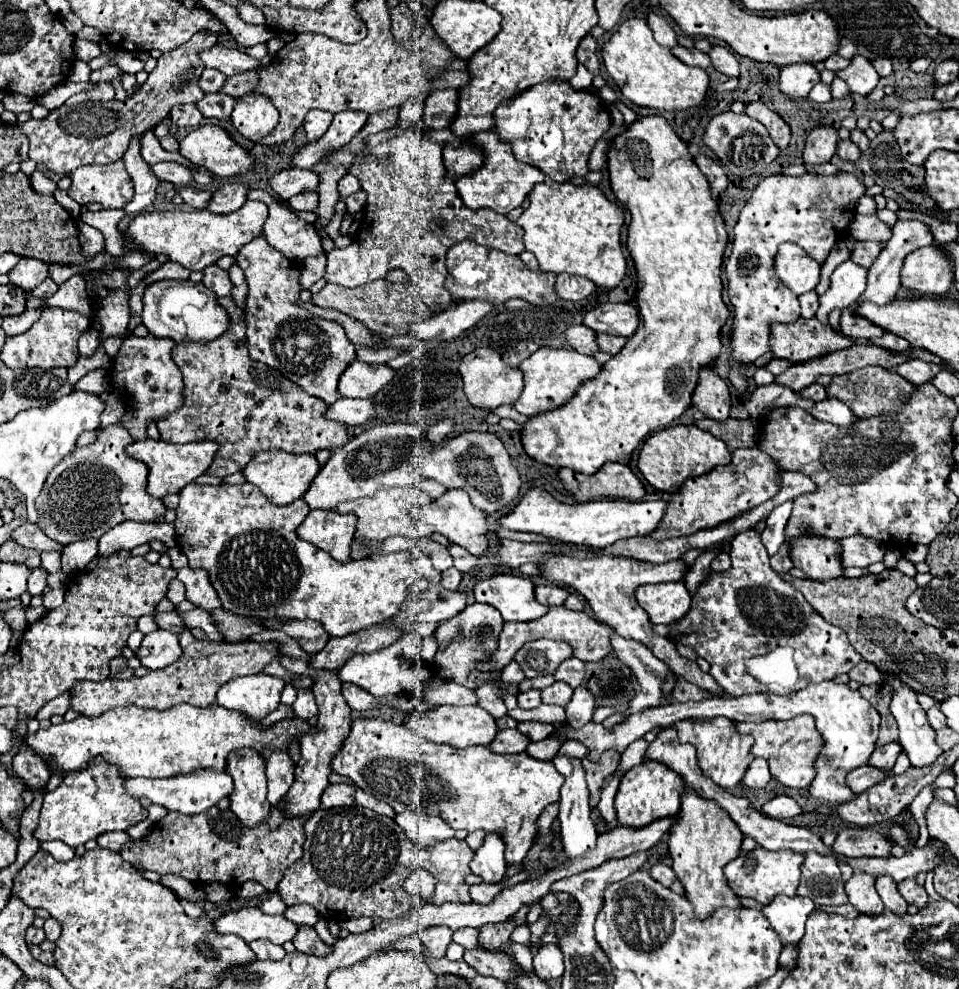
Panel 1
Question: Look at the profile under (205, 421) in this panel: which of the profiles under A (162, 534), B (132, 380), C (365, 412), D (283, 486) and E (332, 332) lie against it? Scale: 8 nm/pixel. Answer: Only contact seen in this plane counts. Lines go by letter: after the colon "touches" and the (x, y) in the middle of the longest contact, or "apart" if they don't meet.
A: apart
B: touches (183, 384)
C: touches (332, 419)
D: touches (277, 449)
E: touches (276, 368)

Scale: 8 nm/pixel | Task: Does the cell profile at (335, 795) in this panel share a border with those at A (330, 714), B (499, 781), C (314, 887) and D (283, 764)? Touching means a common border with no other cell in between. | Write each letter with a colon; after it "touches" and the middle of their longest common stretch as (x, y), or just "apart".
A: touches (321, 794)
B: touches (350, 782)
C: touches (336, 807)
D: apart

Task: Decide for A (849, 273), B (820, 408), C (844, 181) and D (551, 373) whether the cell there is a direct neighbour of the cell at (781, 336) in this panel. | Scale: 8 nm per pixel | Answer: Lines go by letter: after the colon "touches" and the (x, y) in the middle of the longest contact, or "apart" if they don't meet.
A: touches (820, 321)
B: apart
C: touches (778, 323)
D: apart

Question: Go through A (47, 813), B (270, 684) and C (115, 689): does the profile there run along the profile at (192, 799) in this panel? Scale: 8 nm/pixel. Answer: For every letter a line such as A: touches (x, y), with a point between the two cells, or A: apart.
A: touches (127, 792)
B: apart
C: apart

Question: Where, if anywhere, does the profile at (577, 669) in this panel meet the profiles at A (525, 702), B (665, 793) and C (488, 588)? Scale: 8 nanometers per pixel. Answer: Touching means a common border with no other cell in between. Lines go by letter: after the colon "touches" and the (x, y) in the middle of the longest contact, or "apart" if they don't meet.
A: apart
B: apart
C: apart

